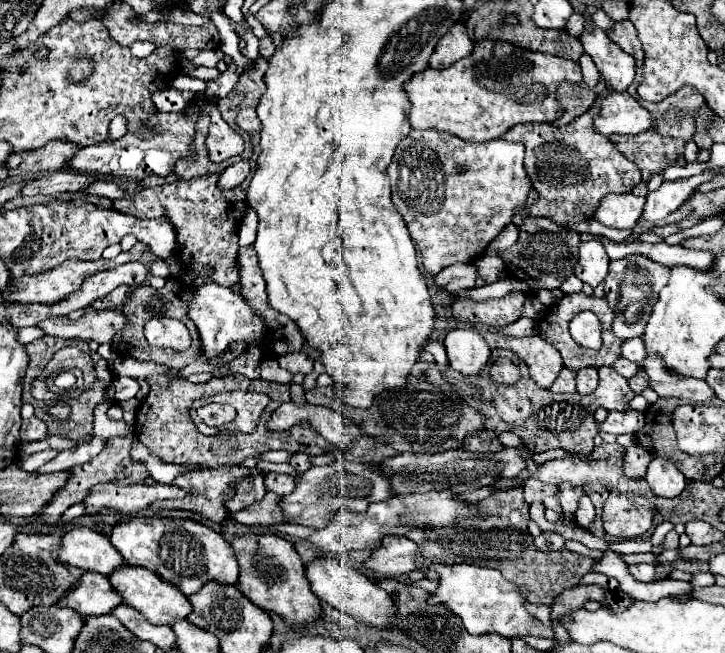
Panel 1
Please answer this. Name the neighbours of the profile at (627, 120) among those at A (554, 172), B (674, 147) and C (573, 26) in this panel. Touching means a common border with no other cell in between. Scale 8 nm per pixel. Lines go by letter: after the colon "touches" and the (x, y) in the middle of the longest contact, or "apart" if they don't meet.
A: touches (593, 123)
B: touches (629, 134)
C: apart

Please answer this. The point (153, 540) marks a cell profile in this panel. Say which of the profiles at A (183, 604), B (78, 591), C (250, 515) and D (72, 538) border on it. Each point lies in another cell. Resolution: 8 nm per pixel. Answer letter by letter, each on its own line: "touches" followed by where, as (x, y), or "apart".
A: touches (159, 577)
B: apart
C: apart
D: touches (117, 550)

